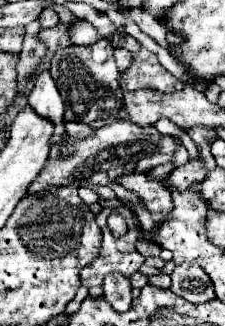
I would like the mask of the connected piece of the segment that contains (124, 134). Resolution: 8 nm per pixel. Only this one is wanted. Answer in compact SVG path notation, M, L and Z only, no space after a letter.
M114 120L98 130L90 138L72 140L64 138L62 142L54 144L50 150L50 160L42 170L42 176L34 180L30 192L40 192L48 186L68 186L72 182L84 182L94 172L106 172L112 166L126 166L128 162L138 162L140 158L152 154L174 154L178 150L178 140L174 136L160 134L156 126L138 126L130 120Z

